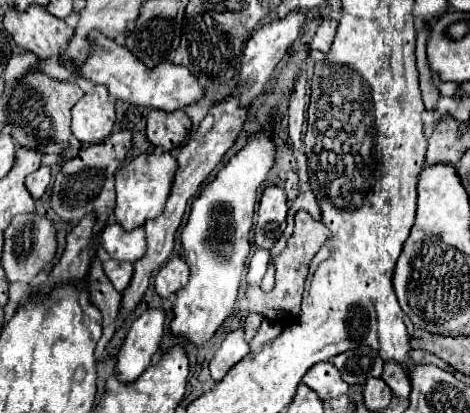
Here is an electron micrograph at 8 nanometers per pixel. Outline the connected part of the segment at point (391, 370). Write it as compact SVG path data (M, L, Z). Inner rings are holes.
M386 363L386 365L384 365L384 371L382 371L382 379L390 385L390 389L392 389L394 395L398 395L398 397L408 397L410 385L408 385L408 375L404 373L404 367Z

